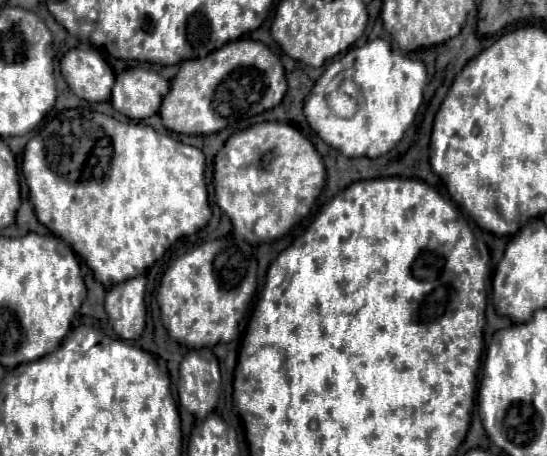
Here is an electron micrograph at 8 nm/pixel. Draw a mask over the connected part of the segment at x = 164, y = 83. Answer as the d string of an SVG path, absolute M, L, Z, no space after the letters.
M137 66L117 75L110 101L117 112L133 120L143 120L159 111L167 92L169 82L165 78Z

